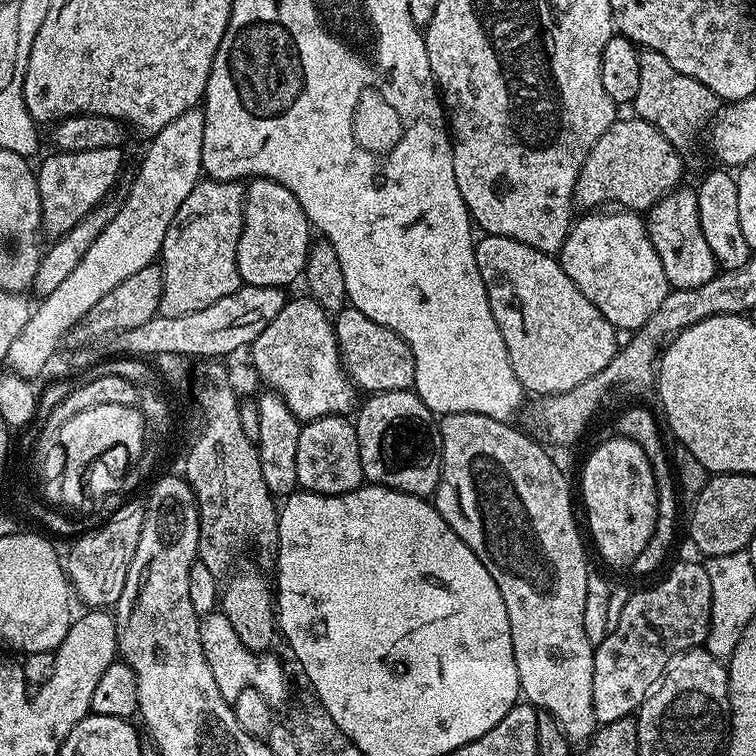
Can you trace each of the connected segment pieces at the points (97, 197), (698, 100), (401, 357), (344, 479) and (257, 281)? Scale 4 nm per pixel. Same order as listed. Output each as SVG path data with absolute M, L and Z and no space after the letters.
M120 148L102 150L82 150L81 152L56 152L41 162L36 172L36 181L40 191L40 209L42 210L43 231L52 238L66 234L93 207L109 194L116 184L116 175L124 164L123 151Z
M640 52L638 58L638 94L634 101L635 115L650 122L677 148L684 147L695 138L696 132L705 131L706 125L720 111L722 101L709 88L694 78L674 70L666 58L657 52Z
M345 306L335 313L334 327L344 368L361 393L406 392L415 385L414 354L408 343L394 330L366 318L366 314L351 306Z
M347 415L309 420L298 434L297 485L303 491L333 496L346 494L365 483L362 454L358 454L356 425Z
M253 179L244 189L244 221L236 251L241 281L254 286L282 289L287 289L288 284L294 283L295 280L299 281L304 274L304 264L308 261L310 247L308 232L310 233L308 215L302 210L298 198L294 198L294 194L290 194L290 190L286 190L286 186L273 180Z

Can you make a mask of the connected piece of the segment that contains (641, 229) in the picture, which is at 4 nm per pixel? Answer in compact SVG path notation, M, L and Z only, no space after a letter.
M592 210L584 217L573 223L568 237L564 239L560 247L558 259L562 270L570 277L570 282L598 306L600 313L617 330L635 330L641 328L662 306L666 294L670 291L670 285L666 278L666 270L662 270L662 258L658 258L658 250L654 250L654 242L650 242L648 225L645 217L639 212L631 210Z

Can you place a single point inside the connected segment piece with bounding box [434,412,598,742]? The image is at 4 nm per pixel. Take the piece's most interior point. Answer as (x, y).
(500, 491)

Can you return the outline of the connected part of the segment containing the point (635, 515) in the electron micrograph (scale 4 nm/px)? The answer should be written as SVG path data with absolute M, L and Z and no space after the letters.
M613 435L612 440L604 440L588 456L584 464L584 473L580 476L580 492L584 495L584 508L588 511L588 528L592 531L592 540L600 551L600 556L616 568L627 569L636 561L638 554L646 550L646 542L654 534L656 525L656 479L650 462L633 440Z

